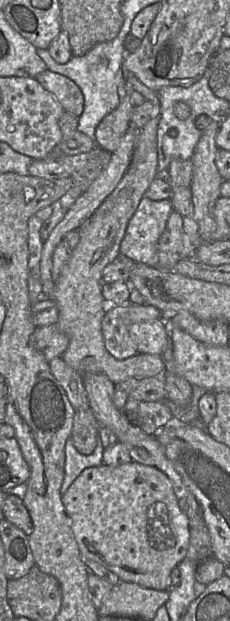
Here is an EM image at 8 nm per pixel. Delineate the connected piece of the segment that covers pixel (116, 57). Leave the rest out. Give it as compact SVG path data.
M127 30L123 37L115 37L111 41L101 42L82 56L73 56L64 64L57 63L48 49L37 49L37 54L45 62L48 69L73 80L84 95L84 109L79 116L77 130L86 134L96 143L96 128L101 120L113 111L121 102L118 95L118 84L123 78L123 60L126 55L124 40L131 33Z

